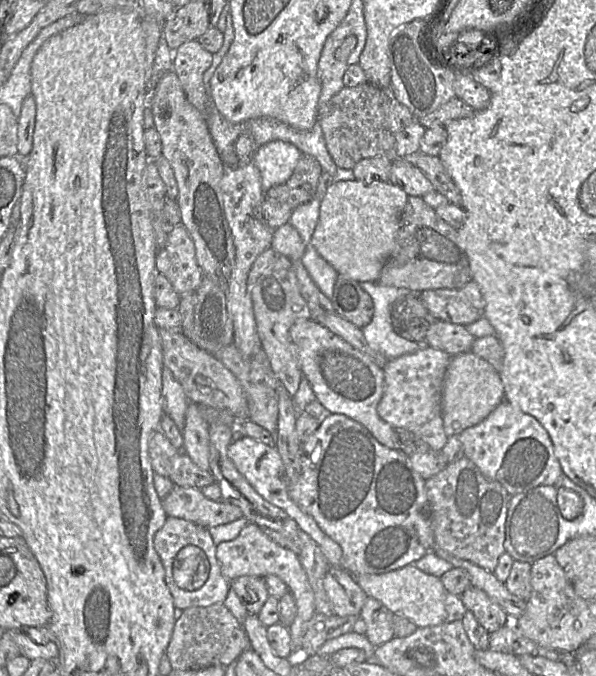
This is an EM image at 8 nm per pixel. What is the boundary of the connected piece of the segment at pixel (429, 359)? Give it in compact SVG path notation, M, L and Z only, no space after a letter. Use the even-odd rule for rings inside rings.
M428 347L387 361L383 395L377 406L379 416L394 429L406 429L419 436L432 450L440 451L447 441L443 428L441 395L450 355Z

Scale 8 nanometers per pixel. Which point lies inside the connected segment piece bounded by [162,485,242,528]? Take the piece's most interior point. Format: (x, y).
(189, 503)

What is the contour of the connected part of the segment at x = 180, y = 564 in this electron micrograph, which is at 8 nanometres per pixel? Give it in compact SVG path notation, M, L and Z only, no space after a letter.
M195 545L181 548L173 561L173 580L186 590L200 588L206 582L209 572L210 563L207 555Z

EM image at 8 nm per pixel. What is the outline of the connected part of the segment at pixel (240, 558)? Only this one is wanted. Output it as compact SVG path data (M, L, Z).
M247 522L236 538L216 545L216 558L219 562L222 575L229 581L245 575L265 577L271 574L277 576L286 584L296 605L295 619L288 627L292 652L299 648L306 631L306 624L316 612L314 594L298 555L292 550L274 542L257 524Z

